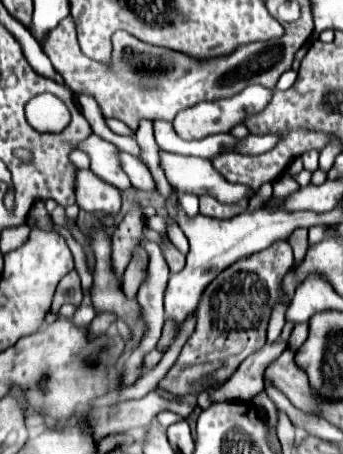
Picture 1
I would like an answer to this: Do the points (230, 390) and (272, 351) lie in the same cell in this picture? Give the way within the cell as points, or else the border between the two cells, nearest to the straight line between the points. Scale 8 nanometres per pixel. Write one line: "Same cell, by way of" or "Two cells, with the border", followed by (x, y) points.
Same cell, by way of (253, 370)

